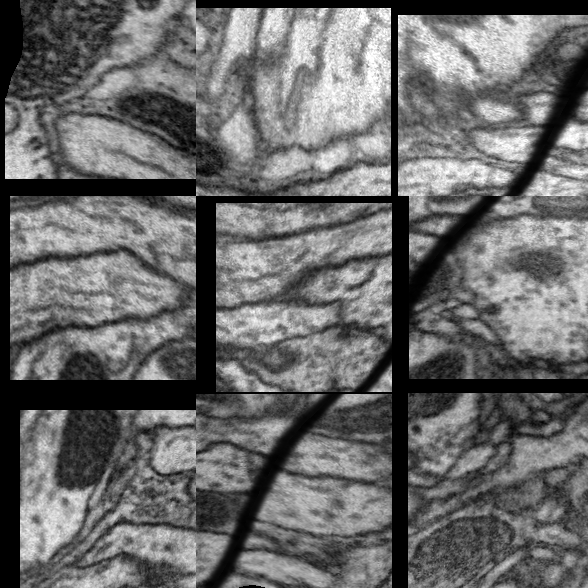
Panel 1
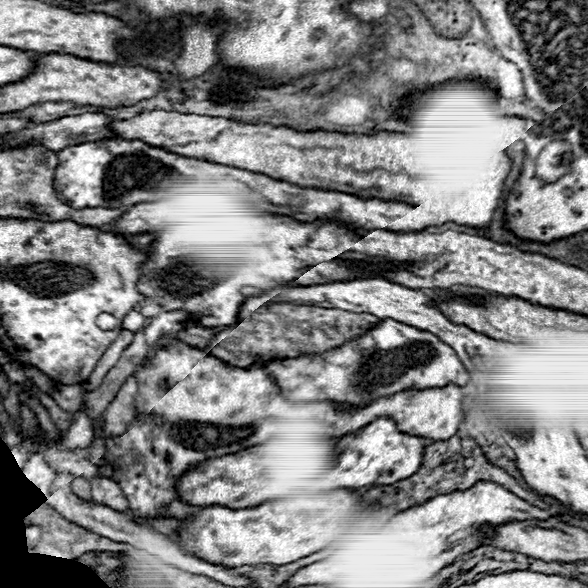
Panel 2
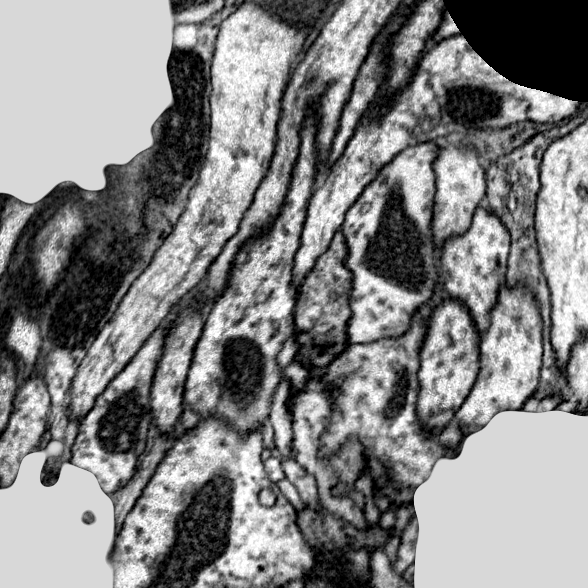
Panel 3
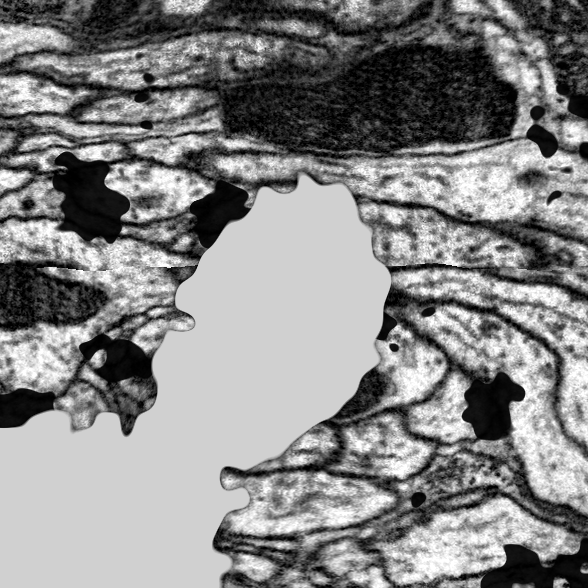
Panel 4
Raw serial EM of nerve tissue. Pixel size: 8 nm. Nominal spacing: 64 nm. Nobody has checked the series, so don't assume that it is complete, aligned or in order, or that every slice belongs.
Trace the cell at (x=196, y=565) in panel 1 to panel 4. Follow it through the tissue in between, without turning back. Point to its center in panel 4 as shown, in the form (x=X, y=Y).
(x=501, y=534)

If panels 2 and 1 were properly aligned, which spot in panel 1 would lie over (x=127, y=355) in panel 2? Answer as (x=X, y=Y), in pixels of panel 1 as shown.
(x=474, y=343)

